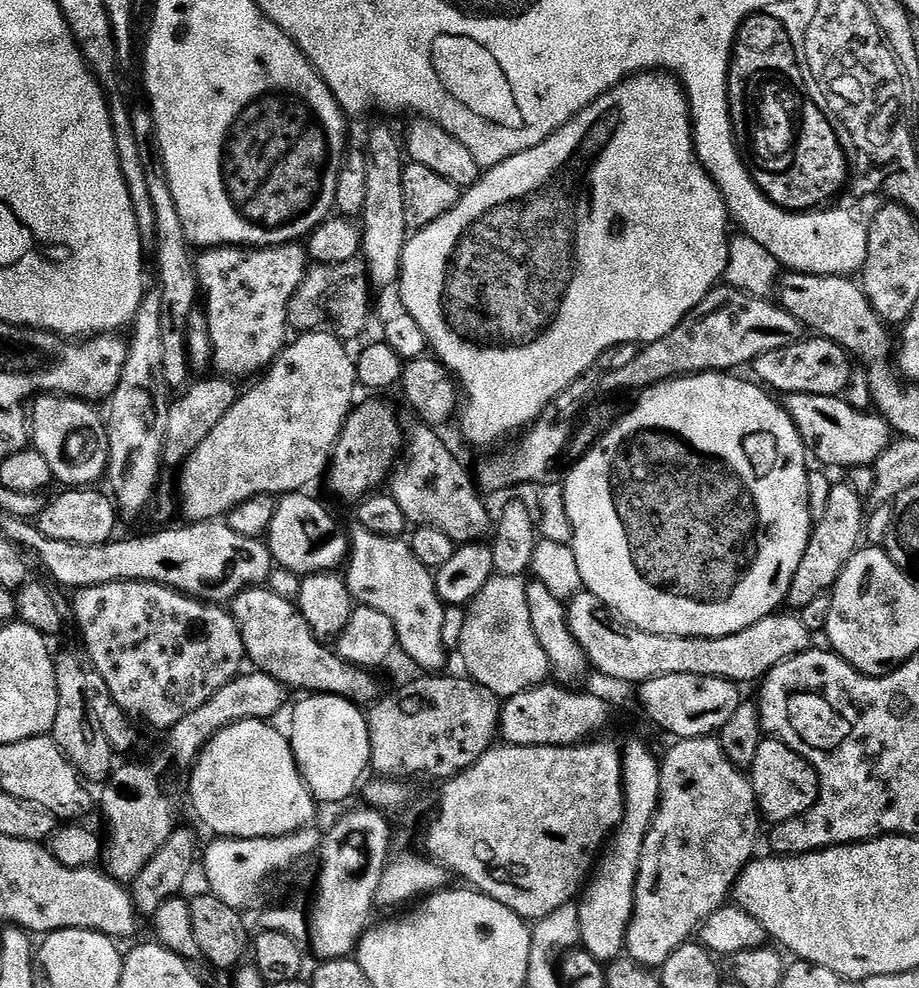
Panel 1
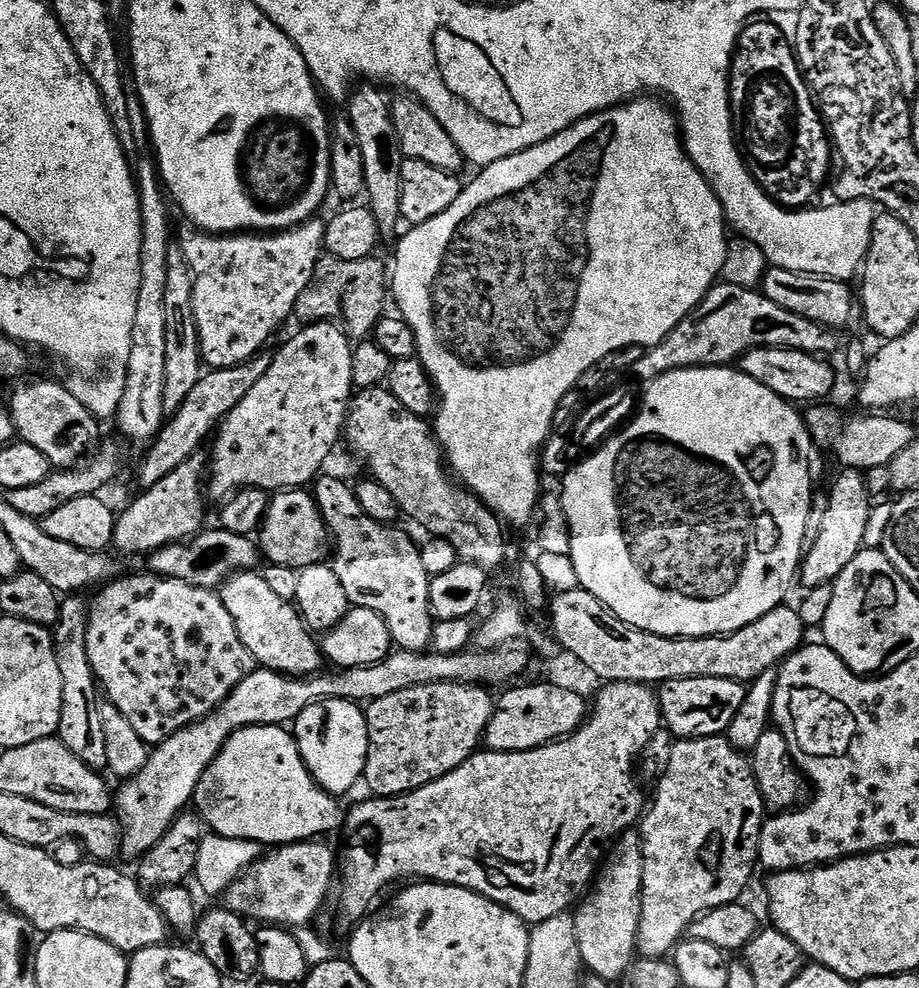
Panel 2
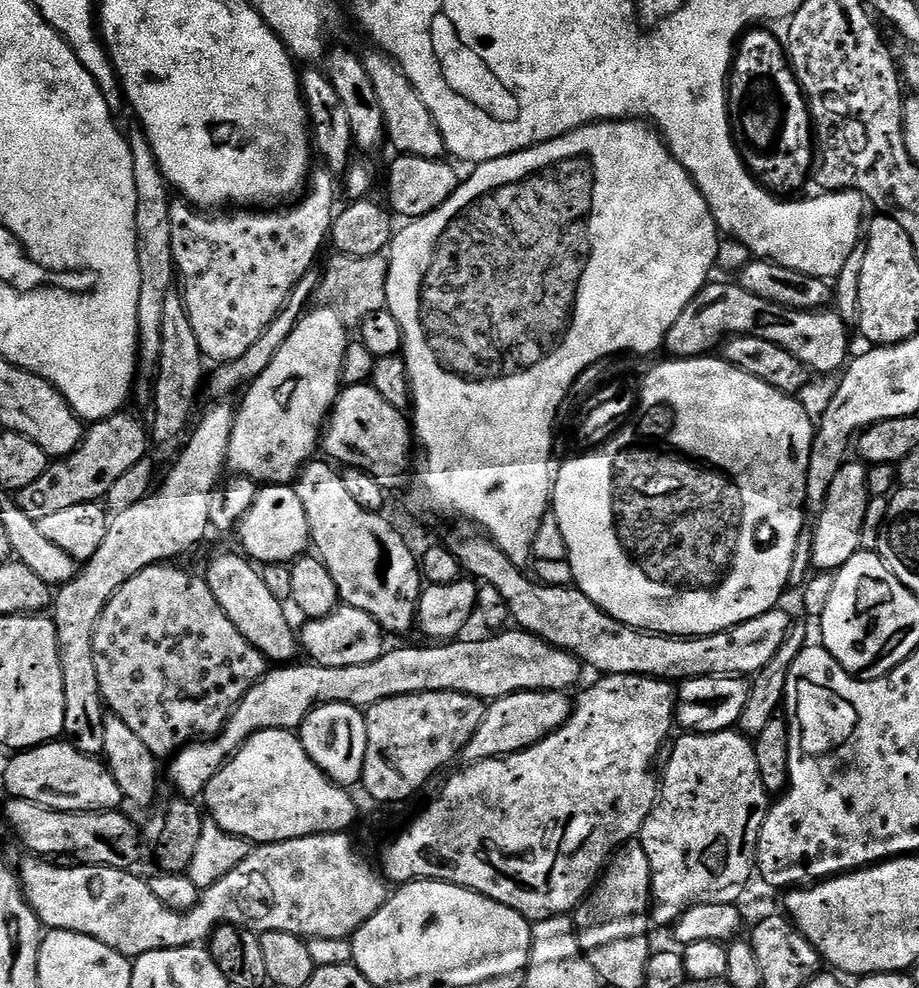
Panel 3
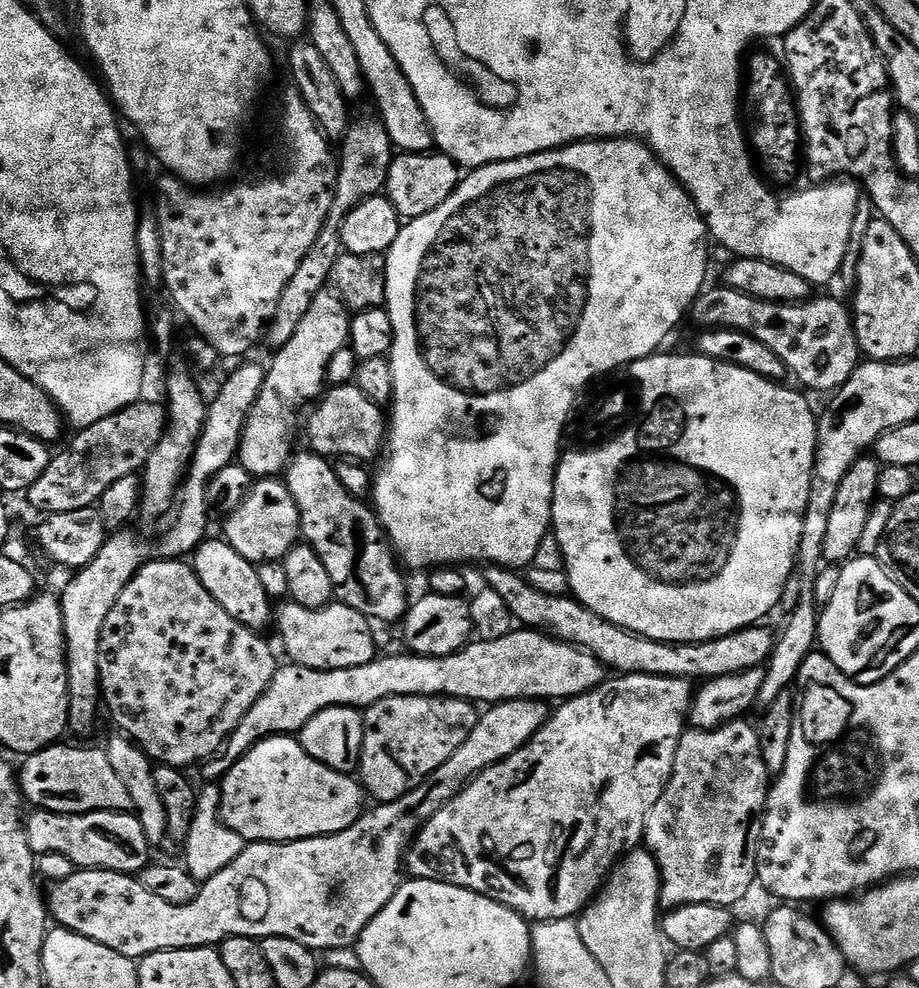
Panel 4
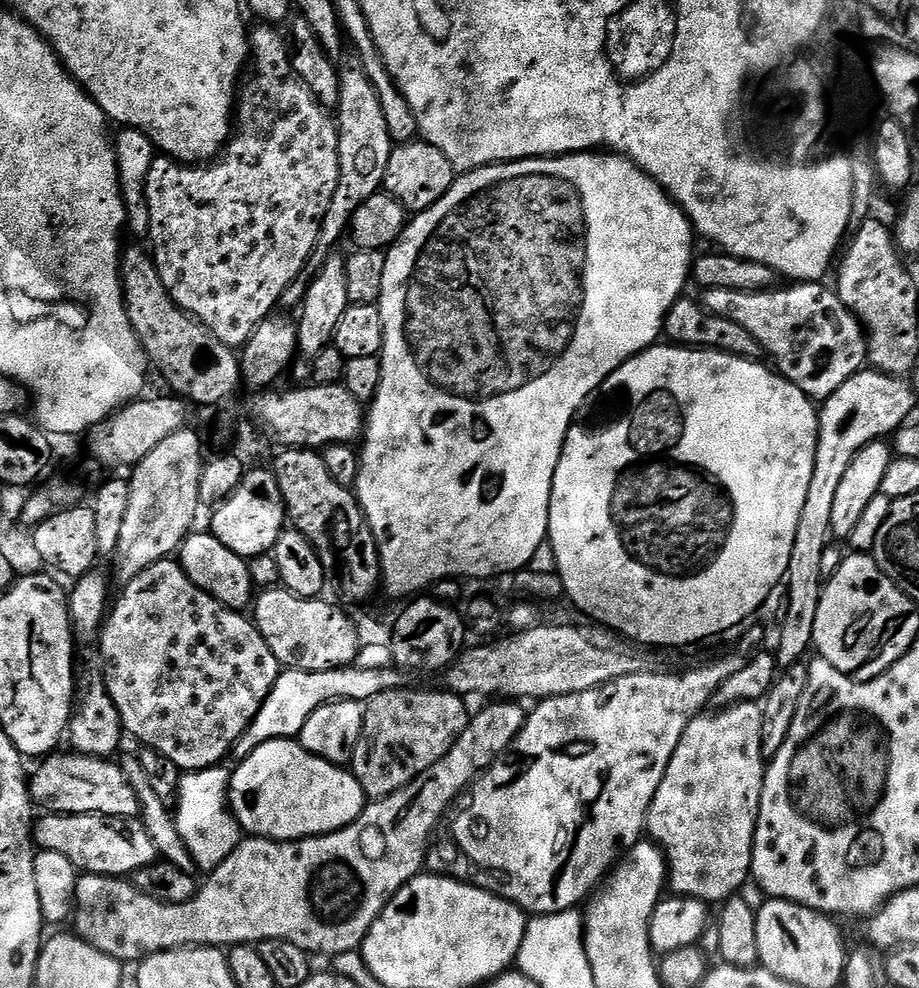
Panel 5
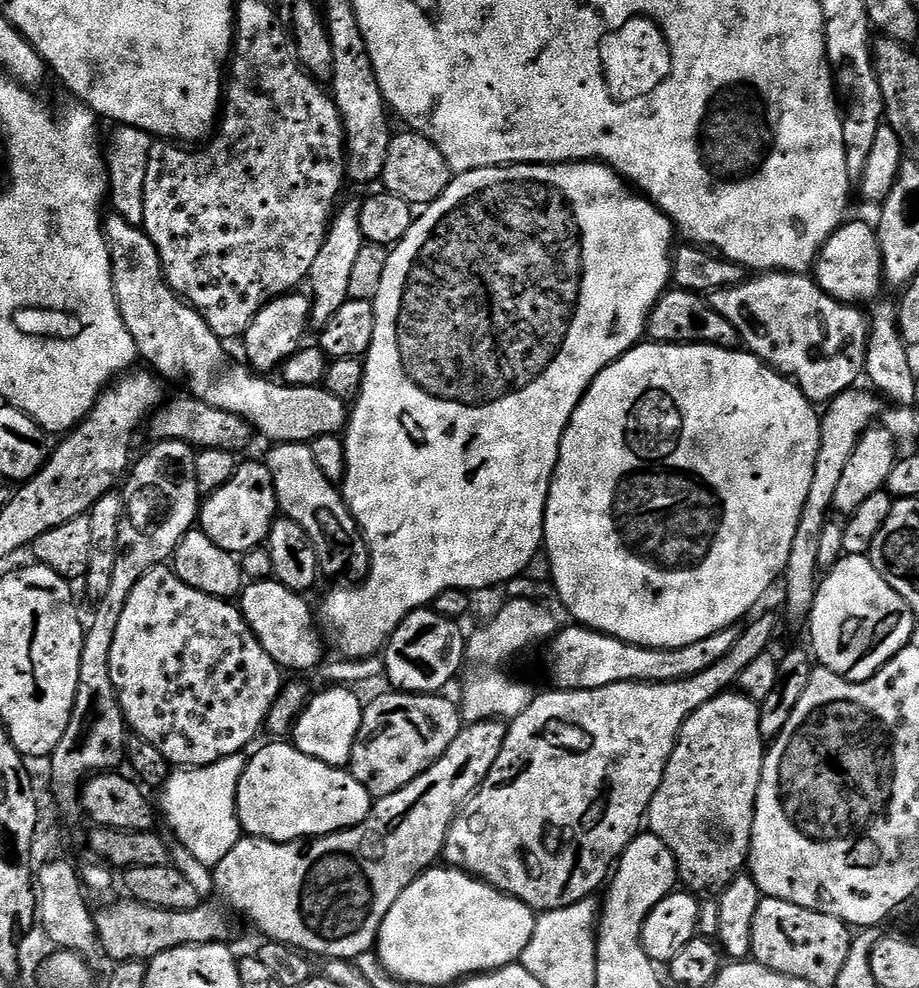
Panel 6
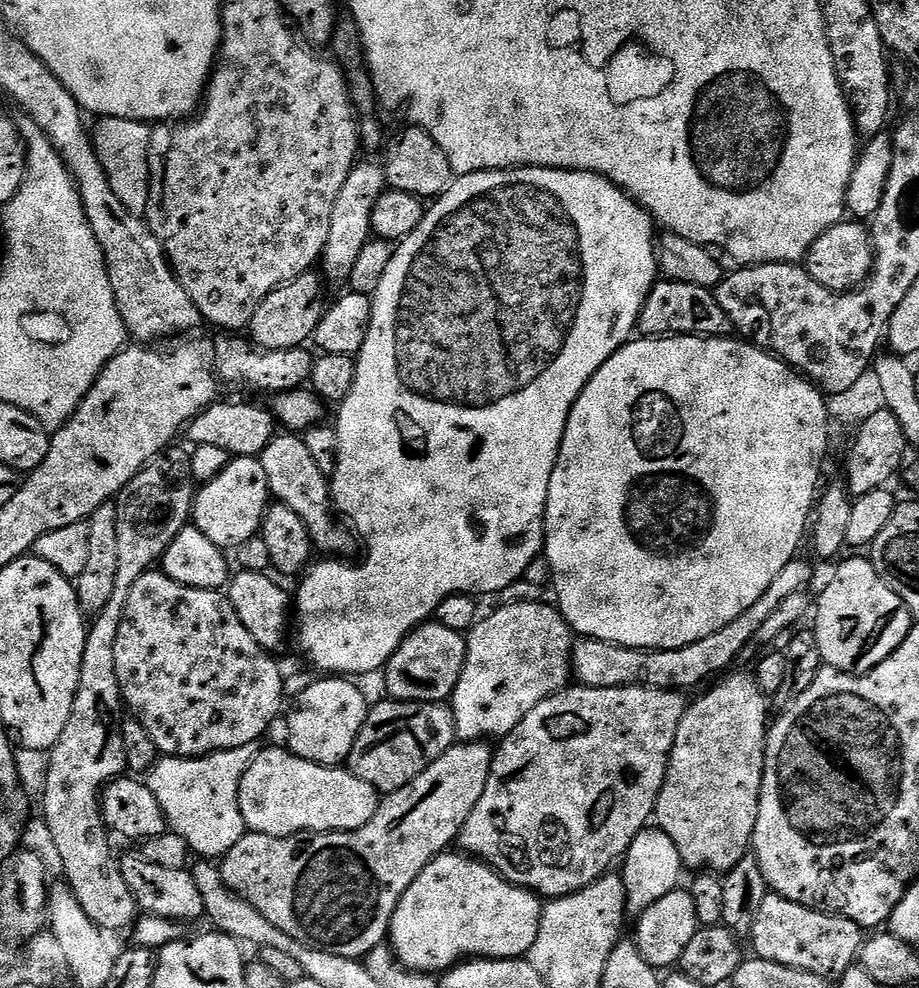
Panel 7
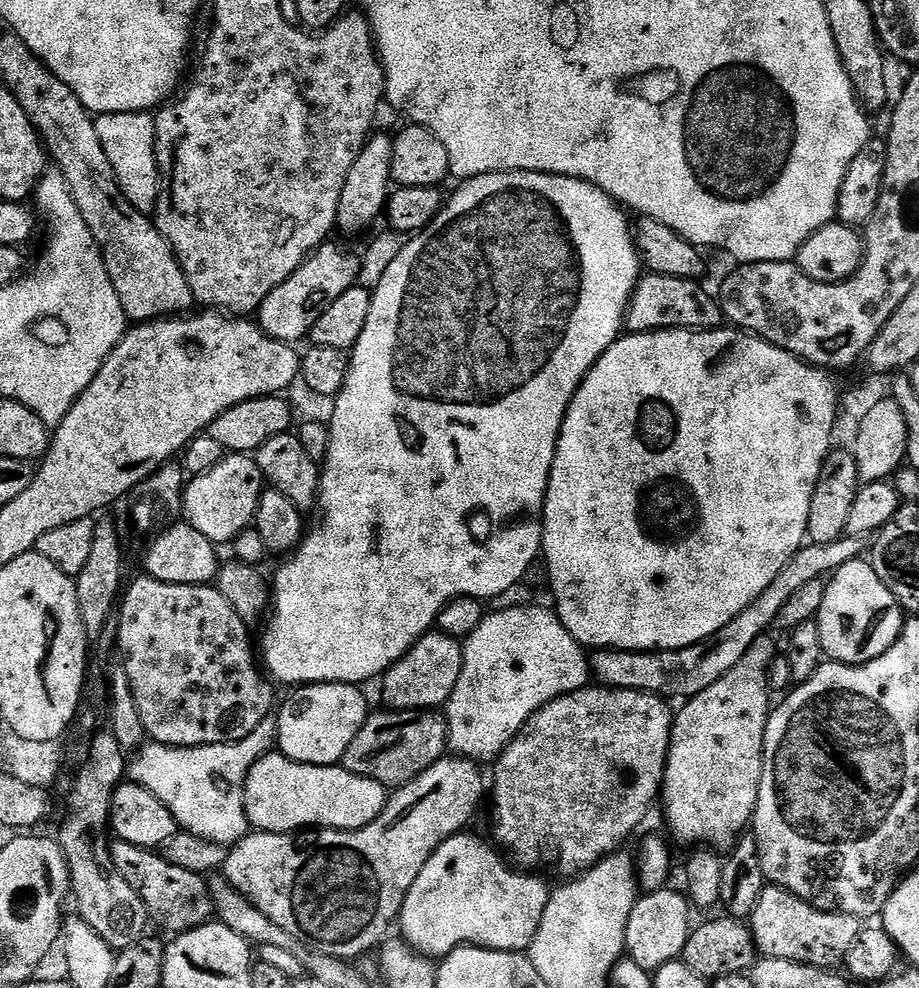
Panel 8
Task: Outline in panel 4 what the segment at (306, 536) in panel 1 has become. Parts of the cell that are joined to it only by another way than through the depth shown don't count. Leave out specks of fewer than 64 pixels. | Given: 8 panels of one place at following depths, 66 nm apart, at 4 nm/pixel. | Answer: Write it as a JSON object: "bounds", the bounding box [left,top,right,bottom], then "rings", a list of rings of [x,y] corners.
{"bounds":[223,478,302,565],"rings":[[[280,478],[257,479],[238,510],[227,516],[223,524],[223,539],[234,550],[238,550],[242,558],[255,565],[263,564],[265,560],[283,561],[284,556],[296,547],[302,536],[298,506],[287,483]]]}

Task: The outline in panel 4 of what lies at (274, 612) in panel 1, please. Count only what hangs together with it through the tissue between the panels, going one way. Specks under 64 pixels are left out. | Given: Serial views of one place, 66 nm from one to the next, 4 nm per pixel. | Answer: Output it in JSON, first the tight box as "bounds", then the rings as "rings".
{"bounds":[191,538,274,630],"rings":[[[223,538],[205,539],[204,543],[196,549],[191,557],[192,569],[198,574],[202,586],[210,590],[210,598],[230,614],[239,624],[244,624],[248,628],[264,630],[267,624],[271,625],[274,620],[274,604],[269,600],[266,590],[262,587],[262,582],[258,578],[256,565],[252,564],[238,550],[234,550]]]}

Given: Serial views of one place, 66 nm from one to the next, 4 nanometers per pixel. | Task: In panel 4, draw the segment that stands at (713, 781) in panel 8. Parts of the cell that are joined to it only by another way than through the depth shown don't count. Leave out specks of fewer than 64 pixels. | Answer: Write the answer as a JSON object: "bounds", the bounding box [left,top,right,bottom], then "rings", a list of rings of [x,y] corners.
{"bounds":[643,718,770,909],"rings":[[[737,718],[720,725],[718,728],[706,730],[692,728],[685,731],[672,763],[672,776],[669,777],[668,784],[664,787],[664,793],[658,798],[658,802],[654,802],[650,814],[644,820],[643,843],[648,851],[655,855],[656,865],[660,871],[660,902],[665,909],[681,908],[687,904],[733,906],[732,904],[738,903],[751,890],[752,884],[754,888],[754,881],[756,880],[756,837],[760,831],[760,820],[764,816],[764,804],[768,800],[770,773],[766,762],[762,759],[759,731],[753,725],[751,728],[746,720]]]}

